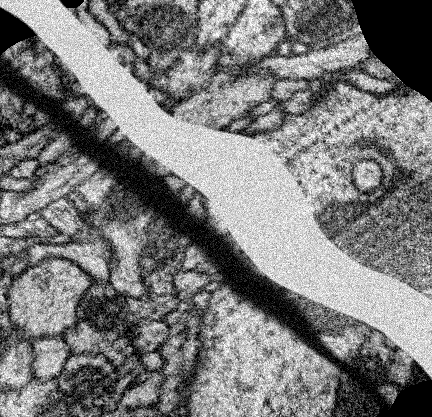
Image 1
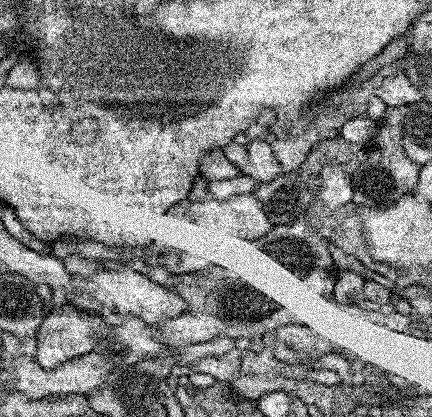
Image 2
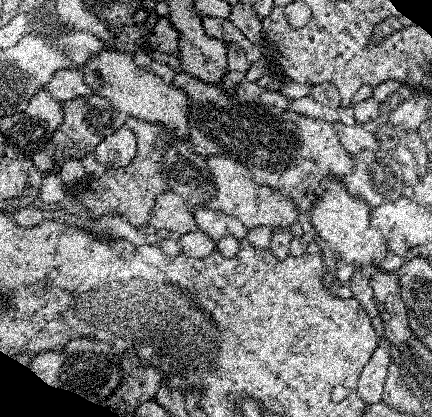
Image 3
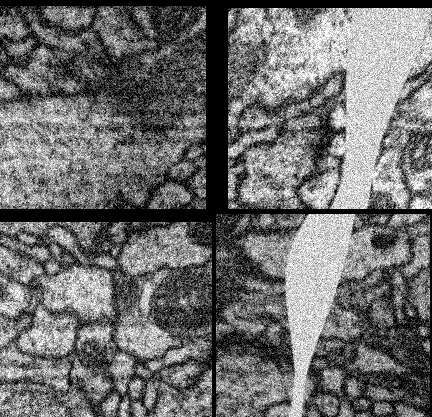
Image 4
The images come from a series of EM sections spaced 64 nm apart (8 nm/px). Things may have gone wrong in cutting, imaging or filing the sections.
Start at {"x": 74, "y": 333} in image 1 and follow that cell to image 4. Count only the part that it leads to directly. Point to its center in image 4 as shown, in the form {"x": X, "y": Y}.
{"x": 387, "y": 203}

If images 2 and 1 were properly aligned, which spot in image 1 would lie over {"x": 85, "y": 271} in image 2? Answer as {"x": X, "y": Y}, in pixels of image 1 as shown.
{"x": 285, "y": 85}

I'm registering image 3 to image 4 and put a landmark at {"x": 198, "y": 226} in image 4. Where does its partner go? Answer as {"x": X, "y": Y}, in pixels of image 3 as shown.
{"x": 211, "y": 193}

